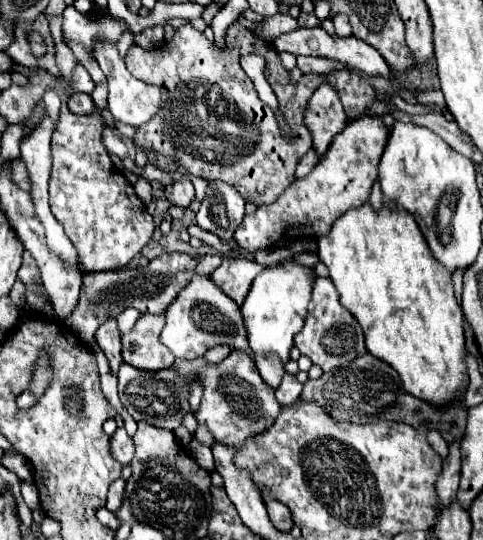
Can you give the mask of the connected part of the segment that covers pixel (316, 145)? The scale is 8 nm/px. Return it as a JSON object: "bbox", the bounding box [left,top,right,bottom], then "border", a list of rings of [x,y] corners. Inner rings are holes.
{"bbox":[305,84,347,158],"border":[[[321,84],[305,108],[305,126],[311,132],[313,150],[321,158],[333,138],[347,126],[347,116],[343,112],[339,94],[329,84]]]}

